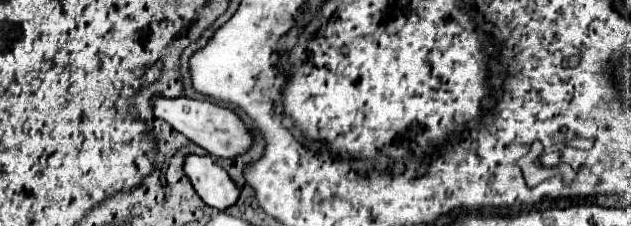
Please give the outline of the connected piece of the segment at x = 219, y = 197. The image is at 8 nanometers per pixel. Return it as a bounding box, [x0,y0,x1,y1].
[184,154,240,210]

